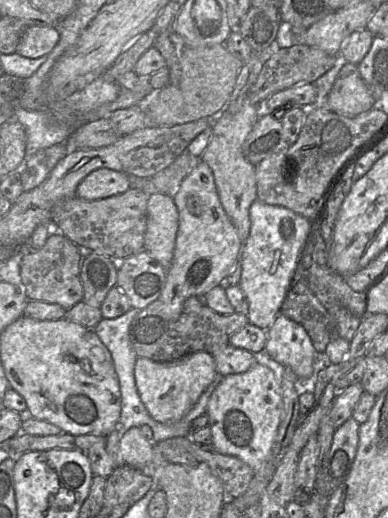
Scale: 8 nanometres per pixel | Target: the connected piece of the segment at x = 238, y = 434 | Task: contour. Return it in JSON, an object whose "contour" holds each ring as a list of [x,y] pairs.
{"contour":[[[256,362],[245,372],[224,377],[211,395],[207,427],[211,430],[212,445],[245,462],[256,476],[272,453],[283,412],[281,387],[274,371]]]}

